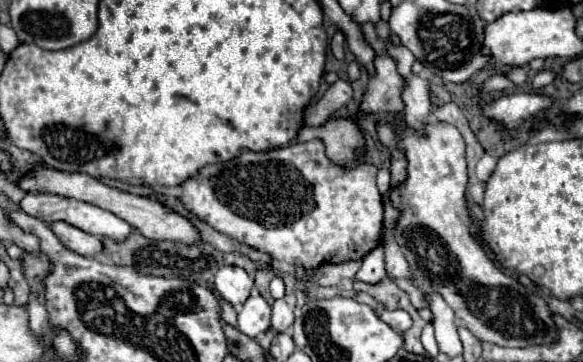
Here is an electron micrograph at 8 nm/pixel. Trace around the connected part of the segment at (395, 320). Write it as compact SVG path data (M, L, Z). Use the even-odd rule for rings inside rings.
M384 310L384 312L380 312L378 316L380 316L380 320L382 320L384 324L388 324L388 326L390 326L392 330L396 330L396 332L404 332L404 330L408 330L410 324L412 324L410 316L408 316L404 310Z

